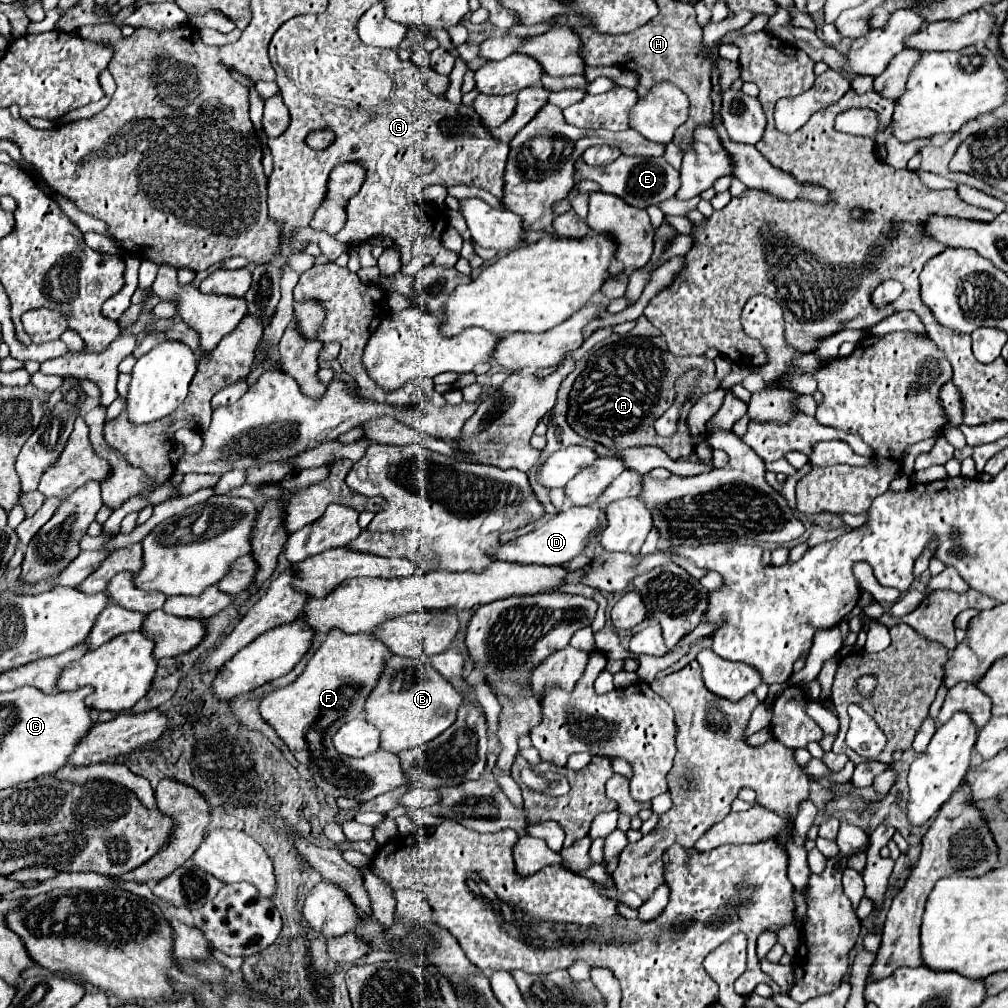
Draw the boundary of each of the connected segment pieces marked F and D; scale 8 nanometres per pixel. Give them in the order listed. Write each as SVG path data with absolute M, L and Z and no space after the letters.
M331 630L297 680L273 690L259 702L261 718L287 744L297 762L313 772L313 780L325 796L367 802L379 794L411 784L401 770L397 754L377 750L365 758L343 758L331 746L331 734L343 722L363 716L363 702L375 688L387 656L391 654L383 646L367 642L367 634L347 636L341 630Z
M573 506L565 512L555 514L553 518L549 518L549 522L535 528L533 532L523 534L515 540L509 540L495 550L487 550L485 554L491 560L501 560L501 562L537 564L537 566L563 566L575 554L579 554L579 550L583 550L583 538L587 538L587 534L591 534L591 530L595 530L595 526L599 526L599 522L603 522L603 520L605 520L605 514L599 512L595 506L587 506L587 508L585 506L583 508Z

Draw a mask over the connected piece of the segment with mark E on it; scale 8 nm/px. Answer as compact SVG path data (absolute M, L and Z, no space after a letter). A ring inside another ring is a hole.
M619 156L615 162L595 168L587 166L583 160L579 160L579 170L583 178L593 180L601 186L603 192L623 198L627 204L635 208L647 208L651 204L659 204L663 200L669 200L675 196L675 192L681 186L679 170L675 170L665 158L643 158L643 156Z

